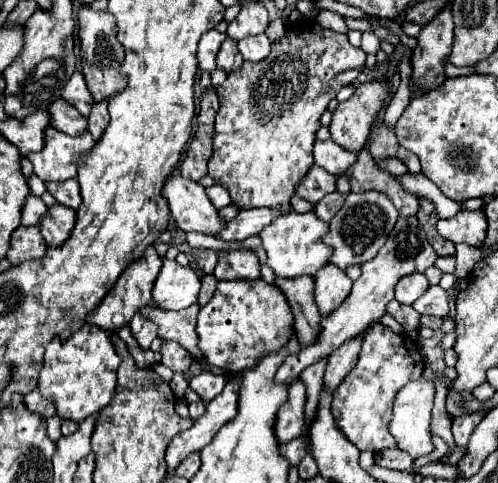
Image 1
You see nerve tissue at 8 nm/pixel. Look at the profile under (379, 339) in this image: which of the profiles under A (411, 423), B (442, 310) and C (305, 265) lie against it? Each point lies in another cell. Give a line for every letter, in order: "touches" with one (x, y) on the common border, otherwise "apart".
A: touches (392, 411)
B: apart
C: apart

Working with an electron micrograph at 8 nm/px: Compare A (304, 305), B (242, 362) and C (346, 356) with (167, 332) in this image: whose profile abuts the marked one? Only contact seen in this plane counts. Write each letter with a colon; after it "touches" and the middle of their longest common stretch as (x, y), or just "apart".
A: apart
B: touches (197, 335)
C: apart

